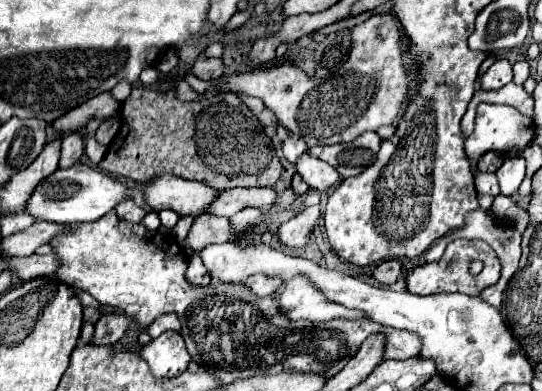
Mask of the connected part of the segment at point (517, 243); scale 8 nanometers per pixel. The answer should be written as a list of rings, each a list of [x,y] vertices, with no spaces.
[[[475,210],[475,212],[469,216],[469,222],[465,224],[465,228],[445,234],[443,238],[439,238],[439,240],[437,240],[437,242],[427,250],[427,254],[425,254],[427,262],[439,262],[439,260],[443,258],[445,246],[447,246],[449,242],[457,240],[457,238],[483,240],[483,242],[487,242],[487,244],[497,252],[497,256],[499,256],[499,260],[501,260],[501,268],[503,268],[503,270],[501,270],[501,278],[499,278],[497,286],[491,286],[489,290],[483,290],[483,292],[481,292],[481,298],[483,298],[485,302],[489,302],[491,306],[497,306],[497,308],[499,308],[499,306],[501,306],[501,300],[503,300],[503,290],[505,290],[509,278],[511,278],[511,276],[517,272],[517,268],[519,268],[519,256],[521,256],[521,234],[519,234],[511,224],[503,222],[501,218],[497,218],[497,216],[489,214],[489,212],[483,212],[483,210]]]

